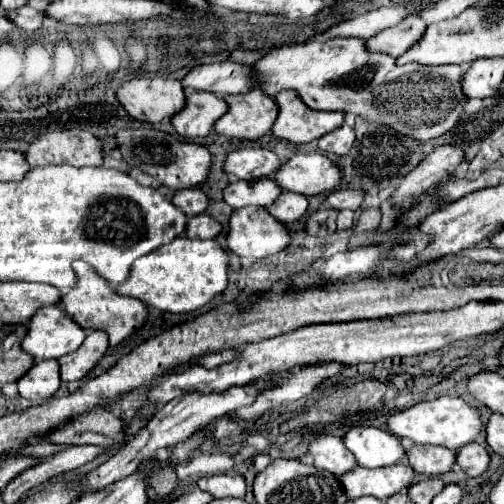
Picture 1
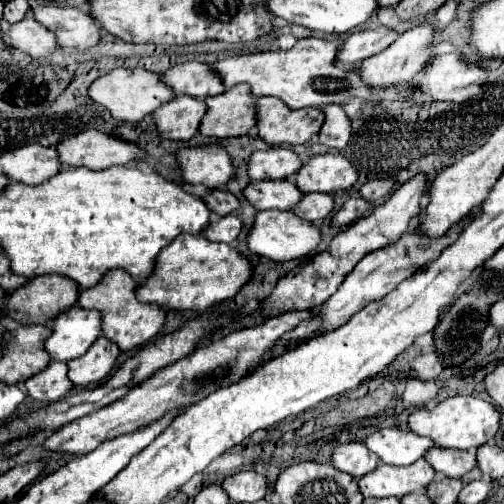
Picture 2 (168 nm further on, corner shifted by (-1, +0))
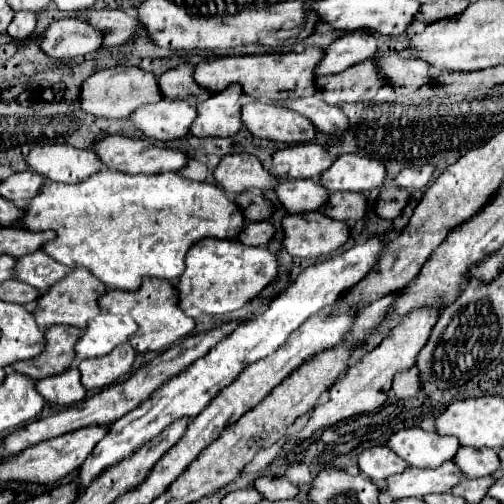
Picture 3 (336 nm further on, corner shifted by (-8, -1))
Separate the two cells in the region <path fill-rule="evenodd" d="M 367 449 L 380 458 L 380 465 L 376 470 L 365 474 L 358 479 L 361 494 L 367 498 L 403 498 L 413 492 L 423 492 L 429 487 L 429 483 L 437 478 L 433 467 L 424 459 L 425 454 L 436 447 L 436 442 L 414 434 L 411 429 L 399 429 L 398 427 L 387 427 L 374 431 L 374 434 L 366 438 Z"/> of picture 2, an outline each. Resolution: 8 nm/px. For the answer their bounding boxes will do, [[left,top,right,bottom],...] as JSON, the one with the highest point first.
[[366,427,436,467],[358,459,437,498]]

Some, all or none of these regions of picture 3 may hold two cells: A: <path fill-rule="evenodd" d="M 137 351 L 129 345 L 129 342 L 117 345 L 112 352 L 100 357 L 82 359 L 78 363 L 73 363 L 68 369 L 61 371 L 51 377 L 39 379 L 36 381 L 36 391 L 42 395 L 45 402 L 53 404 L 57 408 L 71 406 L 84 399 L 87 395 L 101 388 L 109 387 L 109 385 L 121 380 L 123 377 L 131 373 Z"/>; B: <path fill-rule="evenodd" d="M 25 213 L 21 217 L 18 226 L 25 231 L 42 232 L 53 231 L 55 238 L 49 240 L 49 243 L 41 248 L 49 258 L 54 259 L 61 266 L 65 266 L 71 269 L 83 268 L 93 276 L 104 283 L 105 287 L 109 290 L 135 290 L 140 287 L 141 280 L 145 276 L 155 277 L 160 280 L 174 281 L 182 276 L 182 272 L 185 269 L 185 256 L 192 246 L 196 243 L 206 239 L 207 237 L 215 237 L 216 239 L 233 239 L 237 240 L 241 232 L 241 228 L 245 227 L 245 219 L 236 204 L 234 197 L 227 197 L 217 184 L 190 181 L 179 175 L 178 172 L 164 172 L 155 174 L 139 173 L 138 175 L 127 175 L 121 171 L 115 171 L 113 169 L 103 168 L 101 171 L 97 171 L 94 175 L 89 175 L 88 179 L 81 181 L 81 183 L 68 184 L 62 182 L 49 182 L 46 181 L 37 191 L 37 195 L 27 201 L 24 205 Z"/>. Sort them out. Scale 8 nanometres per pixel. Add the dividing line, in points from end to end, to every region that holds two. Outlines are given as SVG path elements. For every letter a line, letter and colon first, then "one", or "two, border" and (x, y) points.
A: two, border (77, 363), (80, 382), (88, 394)
B: one

